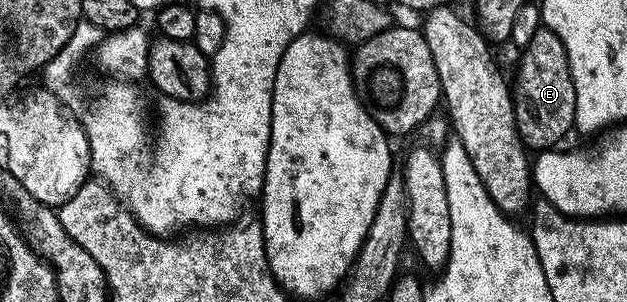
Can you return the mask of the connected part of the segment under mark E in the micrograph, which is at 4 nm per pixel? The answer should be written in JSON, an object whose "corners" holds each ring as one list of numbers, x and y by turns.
{"corners":[[545,27,532,35,532,43,522,50,518,78,512,81,514,94,514,122,523,146,530,151,546,151,574,129,576,91,568,67,568,51,560,43,560,35]]}

